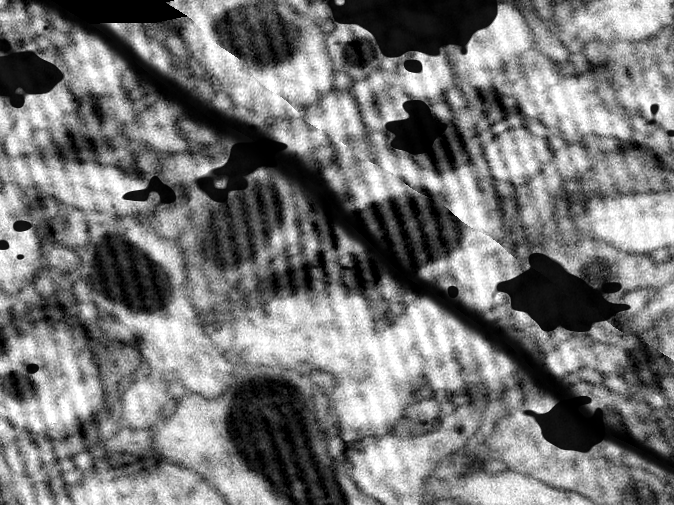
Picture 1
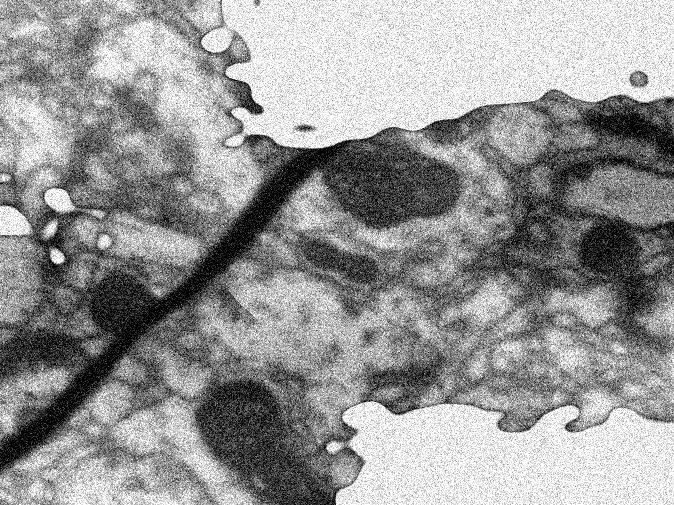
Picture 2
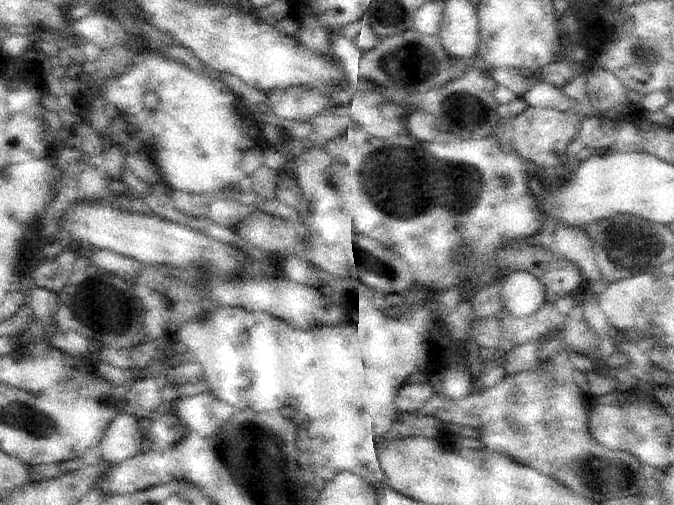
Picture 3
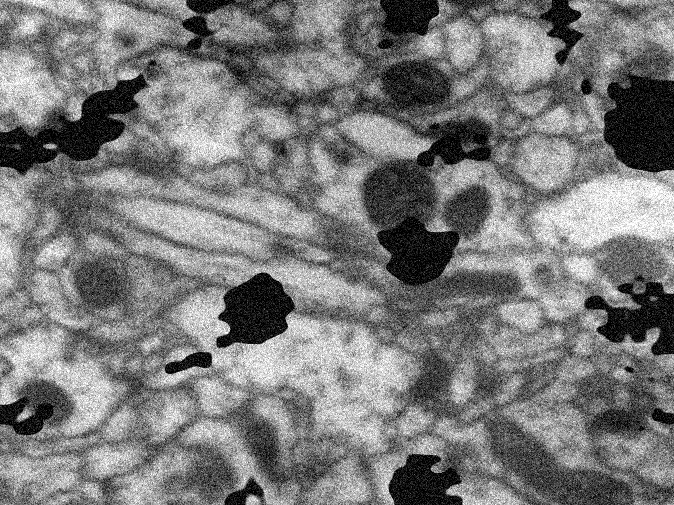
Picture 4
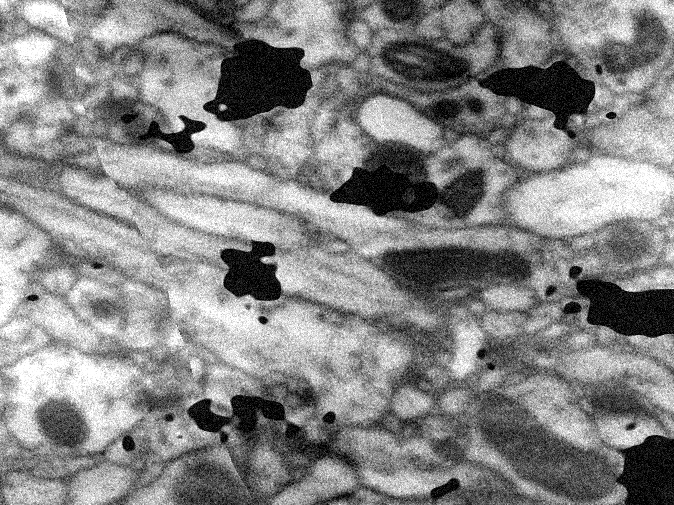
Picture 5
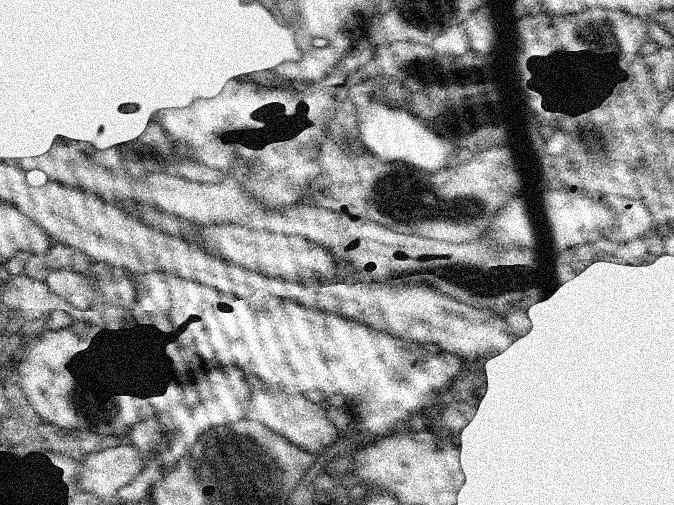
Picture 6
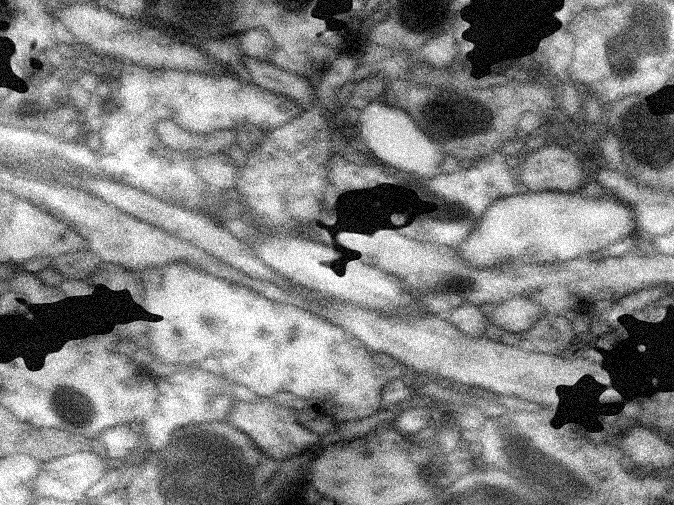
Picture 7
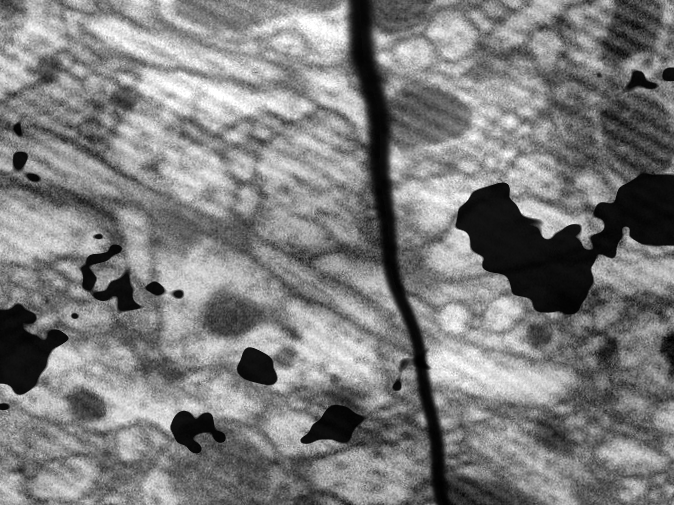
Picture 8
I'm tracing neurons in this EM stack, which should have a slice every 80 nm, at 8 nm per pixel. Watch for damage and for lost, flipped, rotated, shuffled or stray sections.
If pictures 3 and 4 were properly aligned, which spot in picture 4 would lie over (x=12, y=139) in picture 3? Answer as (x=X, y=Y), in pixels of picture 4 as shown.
(x=12, y=116)

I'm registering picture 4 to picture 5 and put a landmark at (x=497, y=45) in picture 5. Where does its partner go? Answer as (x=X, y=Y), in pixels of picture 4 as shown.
(x=503, y=64)

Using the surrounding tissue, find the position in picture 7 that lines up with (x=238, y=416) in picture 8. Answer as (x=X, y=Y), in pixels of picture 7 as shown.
(x=224, y=418)

